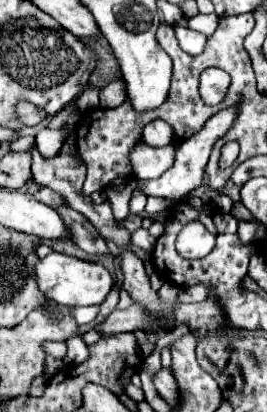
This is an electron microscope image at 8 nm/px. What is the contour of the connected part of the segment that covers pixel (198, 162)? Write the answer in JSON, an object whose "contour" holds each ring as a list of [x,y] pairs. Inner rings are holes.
{"contour":[[[235,108],[221,110],[217,116],[213,116],[211,120],[207,120],[205,128],[199,134],[195,134],[195,136],[191,136],[185,142],[179,142],[175,146],[175,164],[173,164],[173,168],[169,168],[157,180],[141,180],[139,186],[147,192],[147,196],[161,196],[161,198],[171,198],[171,200],[183,200],[183,198],[187,198],[195,188],[199,188],[199,186],[205,184],[205,166],[207,166],[211,148],[231,128],[233,120],[235,120]]]}

